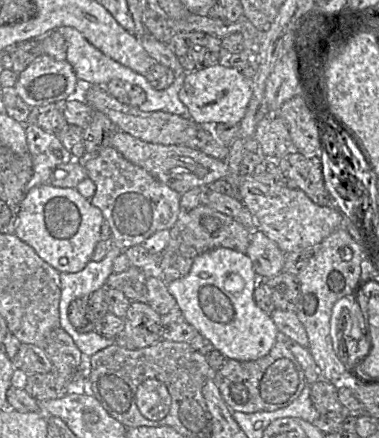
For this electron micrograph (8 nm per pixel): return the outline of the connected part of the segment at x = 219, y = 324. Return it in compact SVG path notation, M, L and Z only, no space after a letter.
M216 248L198 255L189 273L168 284L167 289L186 321L211 341L227 360L253 361L266 356L280 339L271 315L255 303L258 280L246 253Z

